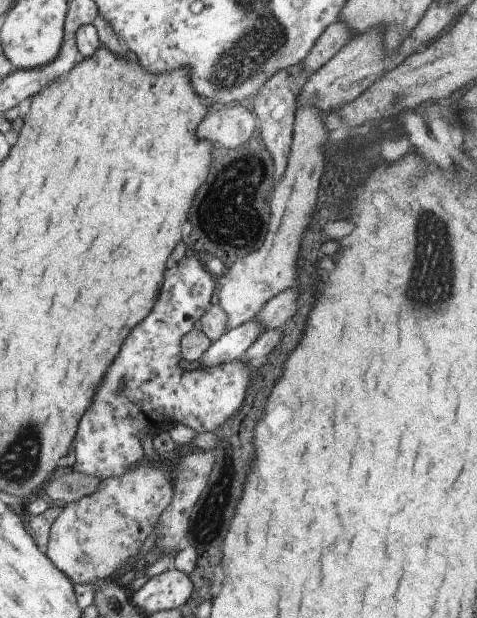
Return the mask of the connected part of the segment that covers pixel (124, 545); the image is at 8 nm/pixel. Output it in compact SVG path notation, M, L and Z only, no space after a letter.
M164 461L140 463L128 473L99 479L94 493L67 503L54 519L45 556L78 585L93 584L100 579L110 581L124 572L128 568L126 563L138 553L159 515L170 503L173 485L168 467Z

